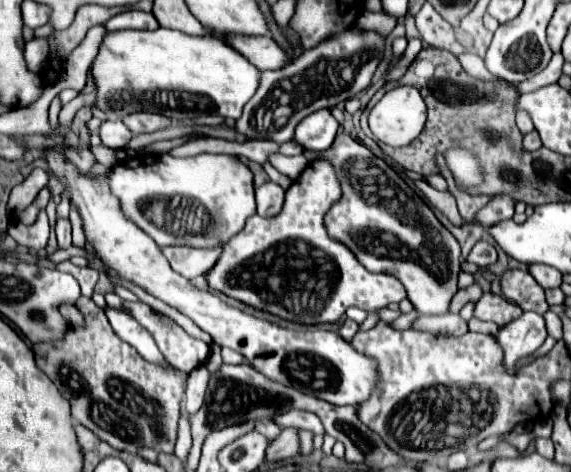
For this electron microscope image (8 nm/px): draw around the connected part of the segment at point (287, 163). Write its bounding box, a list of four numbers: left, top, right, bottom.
[269,152,307,180]

